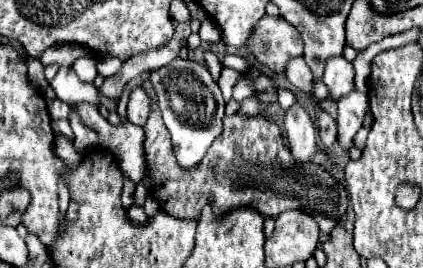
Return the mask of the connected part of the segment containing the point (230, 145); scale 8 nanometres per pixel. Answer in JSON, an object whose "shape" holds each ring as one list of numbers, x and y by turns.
{"shape":[[156,99,144,131,144,151,150,179,154,175,152,195,160,201,160,209,176,219,198,219,206,201,212,201,216,215,236,207,254,207,264,217,278,217,282,211,302,209,310,213,318,221,320,231,328,235,334,227,334,215,346,215,346,189,316,163,294,161,290,151,284,147,280,127,264,115,244,117,234,113,224,117,222,135,216,139,216,143,212,143,200,165,192,169,184,169,176,163,170,135,164,127]]}

